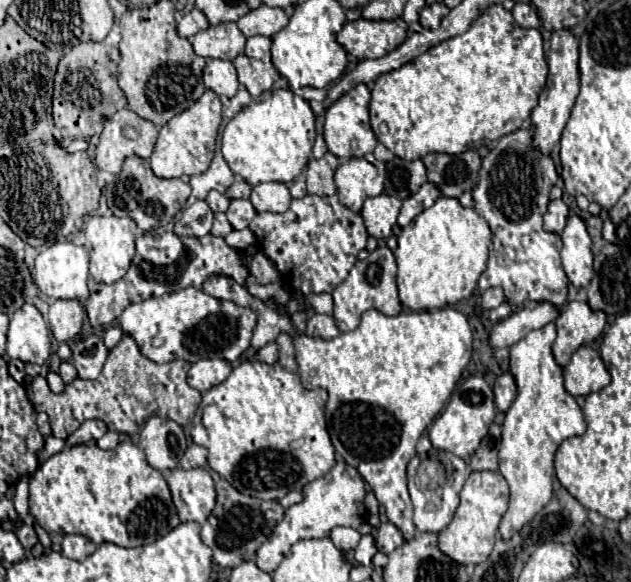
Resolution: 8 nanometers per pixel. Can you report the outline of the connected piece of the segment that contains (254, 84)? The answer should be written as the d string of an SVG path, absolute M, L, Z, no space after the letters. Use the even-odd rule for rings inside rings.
M241 54L233 60L233 64L237 68L239 82L249 90L251 96L259 96L271 88L273 72L267 70L261 60L253 60L253 58Z

